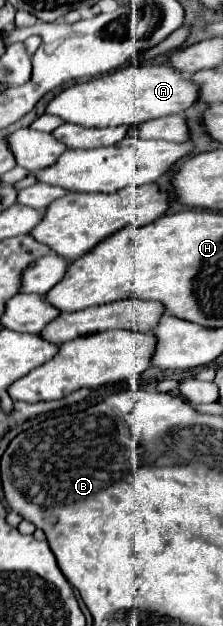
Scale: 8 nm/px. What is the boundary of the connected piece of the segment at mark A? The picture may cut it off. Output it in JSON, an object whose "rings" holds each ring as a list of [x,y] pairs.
{"rings":[[[163,64],[127,66],[107,72],[93,80],[73,84],[61,90],[45,108],[45,114],[59,116],[63,122],[91,128],[107,126],[139,126],[159,116],[181,114],[197,100],[197,86],[183,74]]]}

